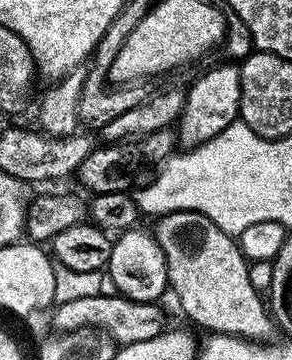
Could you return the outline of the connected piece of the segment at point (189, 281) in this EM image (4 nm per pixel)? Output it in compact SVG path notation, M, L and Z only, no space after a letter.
M195 213L165 215L156 229L164 253L168 282L178 293L182 310L206 332L229 334L262 344L276 334L276 323L263 295L252 288L248 259L242 247L216 224Z

